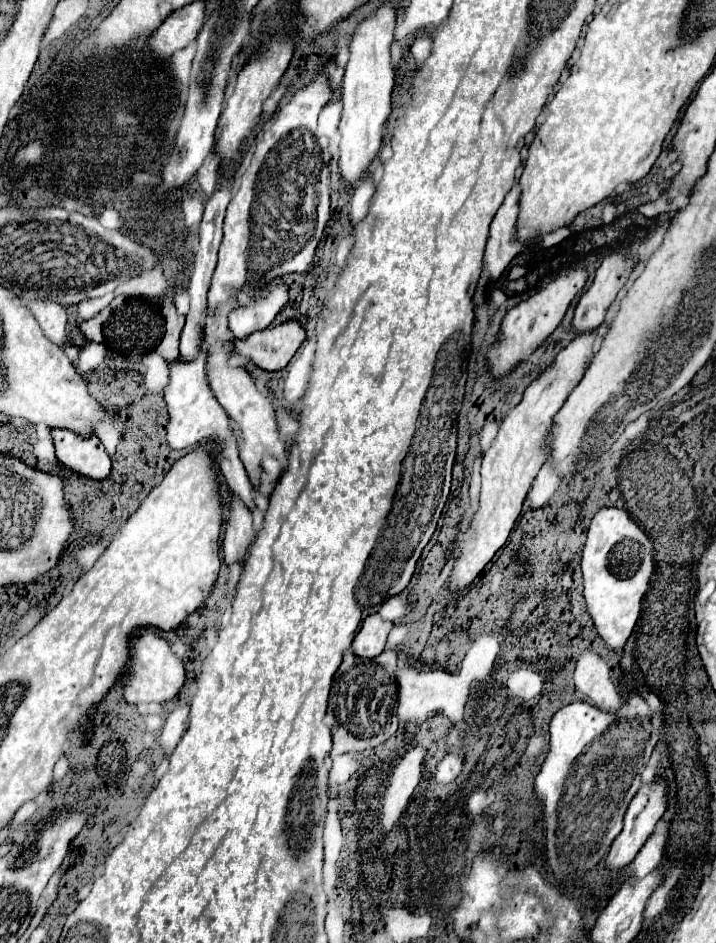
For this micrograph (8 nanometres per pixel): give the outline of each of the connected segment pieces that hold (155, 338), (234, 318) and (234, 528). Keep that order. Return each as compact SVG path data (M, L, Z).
M126 299L124 305L120 305L118 309L112 309L108 315L108 321L104 321L104 343L112 349L112 351L120 351L124 353L130 361L138 359L142 353L148 353L156 347L160 347L164 335L164 319L158 307L158 301L154 299Z
M272 281L266 285L266 291L260 299L254 299L252 305L234 309L230 313L230 331L236 335L236 339L244 339L254 331L262 331L274 321L274 317L286 303L286 285L282 285L280 281Z
M232 499L232 517L226 525L226 533L224 533L224 561L228 565L234 563L244 563L246 561L246 553L250 549L250 545L254 543L254 527L252 527L252 513L246 509L244 503L240 503L238 499Z

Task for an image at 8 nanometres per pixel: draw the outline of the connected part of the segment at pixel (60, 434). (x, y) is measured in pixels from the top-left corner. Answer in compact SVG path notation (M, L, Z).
M52 429L56 457L60 463L90 479L106 479L112 463L98 437L84 439L68 429Z

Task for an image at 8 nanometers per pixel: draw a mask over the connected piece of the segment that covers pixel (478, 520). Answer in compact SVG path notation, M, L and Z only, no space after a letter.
M606 323L592 331L578 333L564 349L560 349L554 361L526 387L522 401L508 413L502 421L498 435L494 437L492 445L486 449L482 459L482 493L480 493L480 507L470 519L470 527L464 535L460 535L454 543L454 569L450 573L450 591L458 591L468 587L476 575L486 567L486 563L494 557L494 553L506 543L514 523L522 511L522 503L526 493L546 463L546 445L544 441L550 439L550 427L554 415L562 409L562 403L570 397L570 391L580 383L590 359L594 357L594 345L602 341L606 333Z

